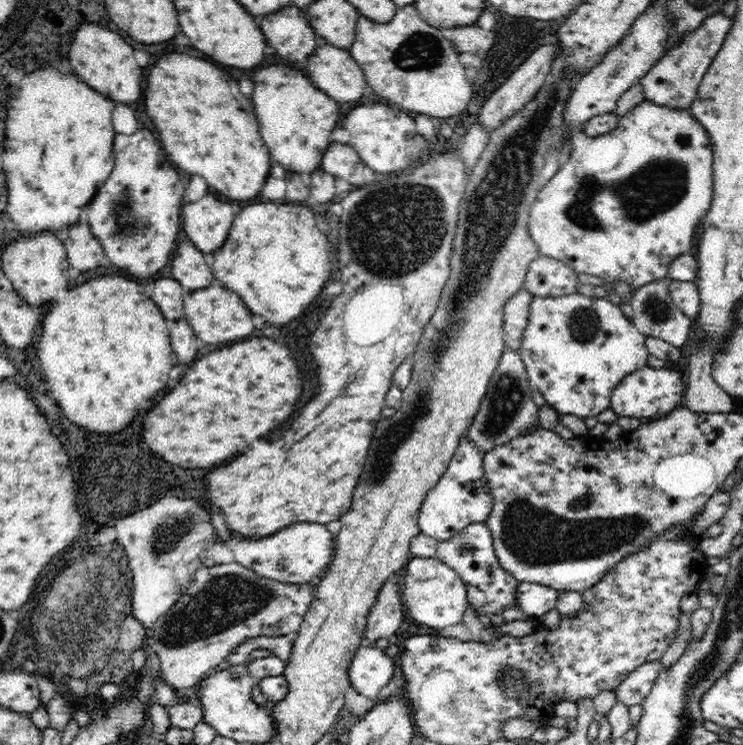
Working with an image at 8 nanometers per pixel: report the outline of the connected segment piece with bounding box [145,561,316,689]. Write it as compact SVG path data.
M233 563L218 564L200 568L195 575L195 582L189 587L179 602L163 616L160 616L147 631L145 649L155 651L160 658L157 676L168 688L190 688L207 673L214 671L223 661L237 651L240 646L254 638L266 636L284 636L297 632L313 602L316 585L289 584L259 576L254 570Z

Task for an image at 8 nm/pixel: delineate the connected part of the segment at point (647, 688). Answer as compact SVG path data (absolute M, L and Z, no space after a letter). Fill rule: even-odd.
M648 662L644 666L639 666L628 678L616 688L616 702L622 703L626 707L641 704L650 694L652 687L657 681L657 677L664 672L662 664L658 662Z

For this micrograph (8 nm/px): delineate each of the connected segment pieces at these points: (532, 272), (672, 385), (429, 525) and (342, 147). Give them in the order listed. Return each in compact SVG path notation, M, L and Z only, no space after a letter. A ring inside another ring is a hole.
M540 255L526 269L523 288L533 298L556 298L559 295L572 294L577 289L576 274L563 262Z
M646 366L635 374L630 374L620 385L614 388L610 409L619 418L638 418L642 421L660 419L666 414L672 414L674 410L685 404L687 396L686 382L682 380L678 371L667 367L655 369Z
M465 437L460 440L446 472L438 479L436 486L426 494L419 510L417 521L422 533L444 541L473 522L484 522L490 514L493 500L488 490L488 481L484 476L483 458L483 452L474 448Z
M331 140L326 147L321 161L321 168L332 176L344 178L350 184L364 184L366 182L366 165L352 145L340 144Z

